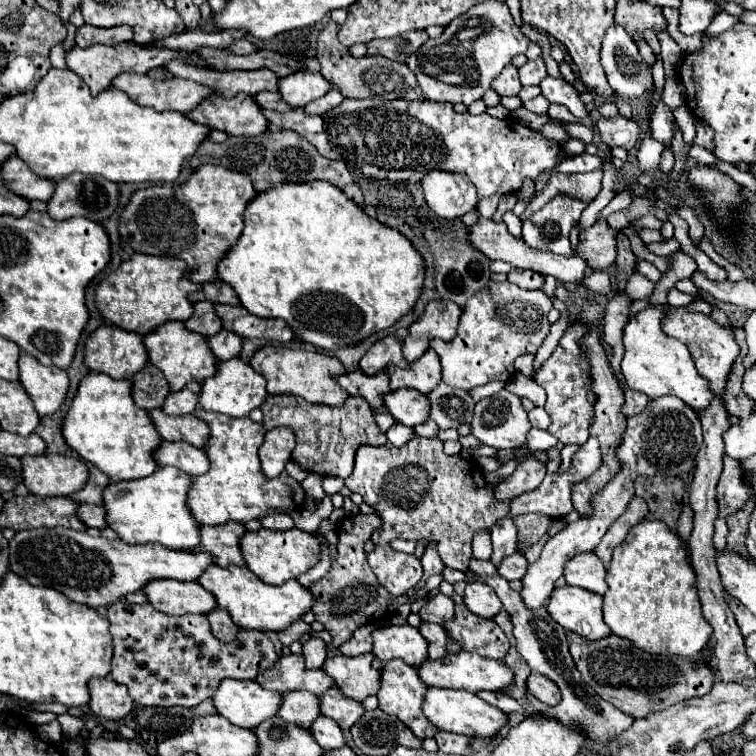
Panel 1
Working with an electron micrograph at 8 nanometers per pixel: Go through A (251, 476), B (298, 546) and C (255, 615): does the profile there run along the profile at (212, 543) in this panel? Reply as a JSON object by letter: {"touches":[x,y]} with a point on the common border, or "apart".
{"A":{"touches":[223,524]},"B":{"touches":[241,549]},"C":{"touches":[230,565]}}

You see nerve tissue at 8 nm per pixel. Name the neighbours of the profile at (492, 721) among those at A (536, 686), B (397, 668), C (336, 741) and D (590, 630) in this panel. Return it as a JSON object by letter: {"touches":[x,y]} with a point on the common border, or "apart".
{"A":"apart","B":{"touches":[425,714]},"C":"apart","D":"apart"}

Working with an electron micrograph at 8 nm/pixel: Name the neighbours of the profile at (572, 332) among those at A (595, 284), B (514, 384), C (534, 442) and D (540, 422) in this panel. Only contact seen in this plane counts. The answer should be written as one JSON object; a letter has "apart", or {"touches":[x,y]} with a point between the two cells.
{"A":"apart","B":{"touches":[543,389]},"C":{"touches":[552,435]},"D":{"touches":[549,417]}}

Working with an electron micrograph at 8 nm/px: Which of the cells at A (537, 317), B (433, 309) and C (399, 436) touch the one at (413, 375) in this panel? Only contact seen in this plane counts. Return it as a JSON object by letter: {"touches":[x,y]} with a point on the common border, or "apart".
{"A":{"touches":[439,361]},"B":{"touches":[419,357]},"C":"apart"}

